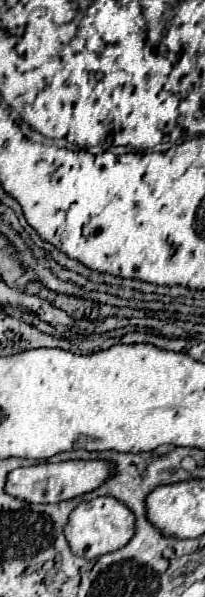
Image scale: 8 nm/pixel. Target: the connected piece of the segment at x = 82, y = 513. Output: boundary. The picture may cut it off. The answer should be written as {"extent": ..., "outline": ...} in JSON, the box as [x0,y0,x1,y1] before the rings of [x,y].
{"extent":[64,497,134,559],"outline":[[[96,497],[90,501],[82,501],[68,517],[66,529],[64,529],[66,541],[74,555],[94,559],[106,553],[112,553],[116,549],[122,549],[134,535],[134,515],[132,511],[122,505],[114,497]]]}

